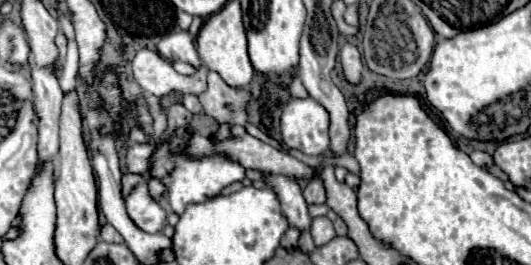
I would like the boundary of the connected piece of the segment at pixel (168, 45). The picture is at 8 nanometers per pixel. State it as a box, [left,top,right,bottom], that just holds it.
[158,31,202,69]

